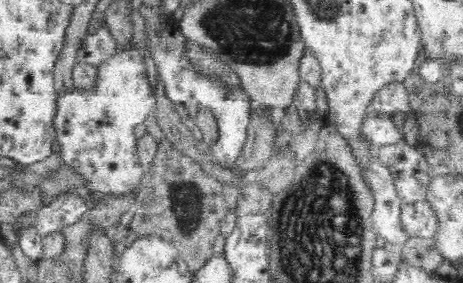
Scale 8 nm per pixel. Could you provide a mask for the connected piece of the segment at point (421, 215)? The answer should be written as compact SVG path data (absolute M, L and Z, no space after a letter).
M429 201L401 203L400 224L406 235L432 238L437 227L437 218Z

